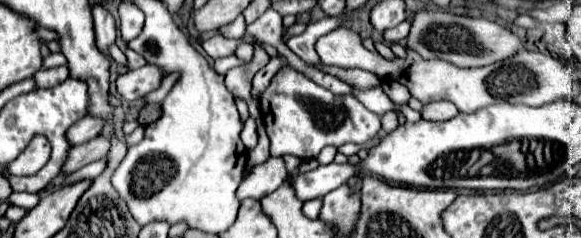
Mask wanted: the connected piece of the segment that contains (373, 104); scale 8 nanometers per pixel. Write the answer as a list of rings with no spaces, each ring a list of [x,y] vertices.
[[[370,88],[370,90],[366,90],[366,92],[354,90],[354,94],[356,94],[356,98],[366,100],[366,108],[372,110],[372,112],[376,112],[376,114],[380,114],[380,116],[386,114],[386,112],[390,112],[390,110],[394,108],[394,104],[392,104],[390,98],[382,92],[382,88]]]

